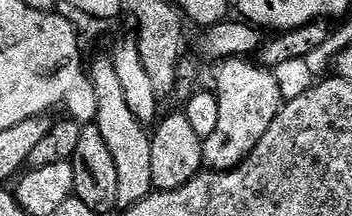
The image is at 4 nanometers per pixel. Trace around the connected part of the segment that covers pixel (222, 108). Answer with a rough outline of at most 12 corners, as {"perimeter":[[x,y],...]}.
{"perimeter":[[248,58],[217,71],[219,129],[206,171],[235,169],[283,106],[274,72]]}

